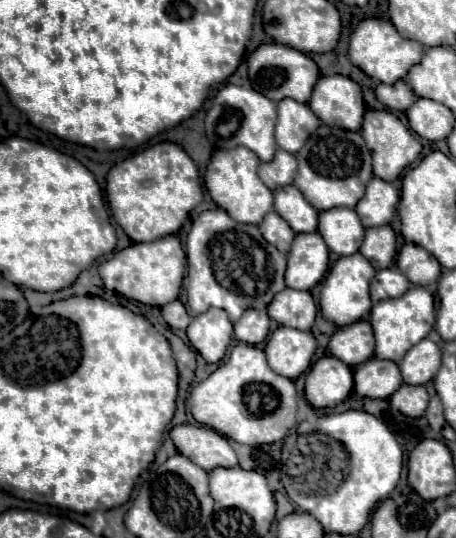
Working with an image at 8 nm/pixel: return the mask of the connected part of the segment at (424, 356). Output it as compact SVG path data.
M424 338L406 352L406 356L400 362L400 372L406 384L422 386L434 378L438 366L440 366L440 348L432 340Z

